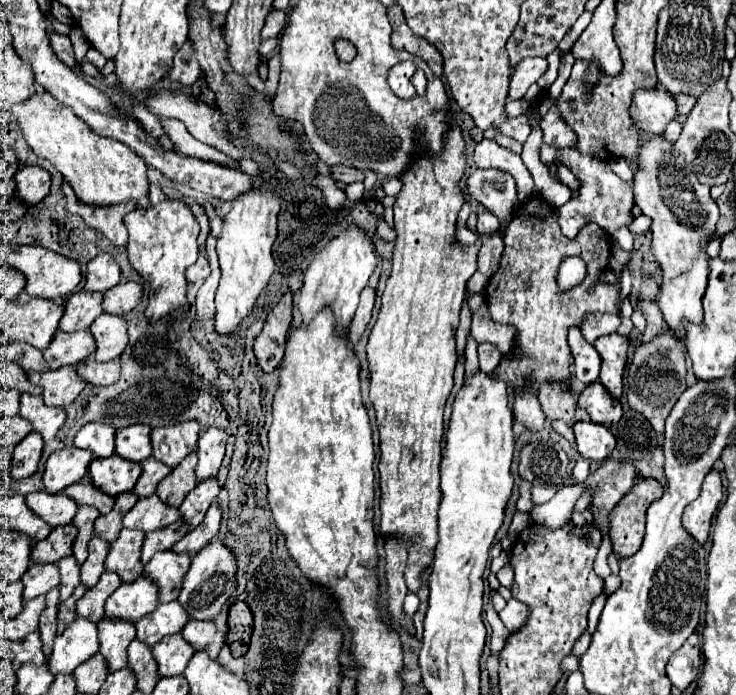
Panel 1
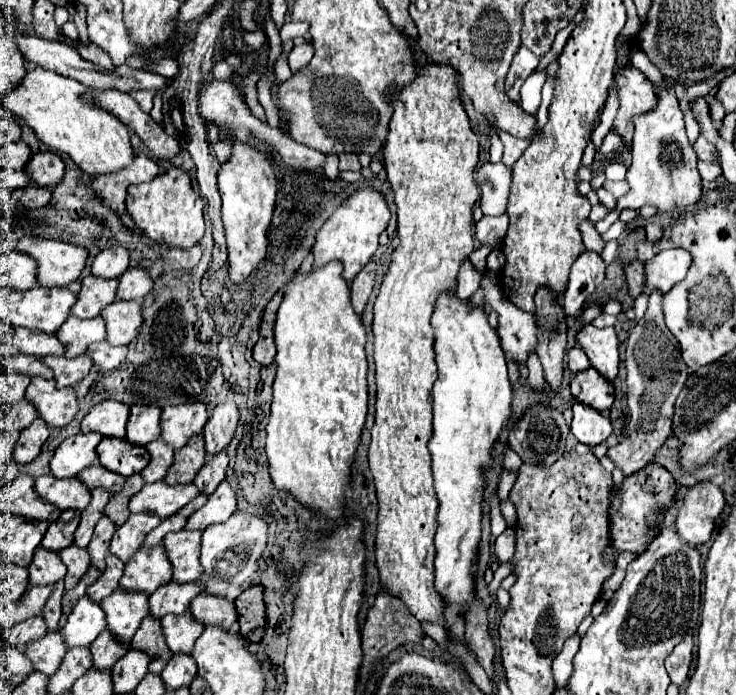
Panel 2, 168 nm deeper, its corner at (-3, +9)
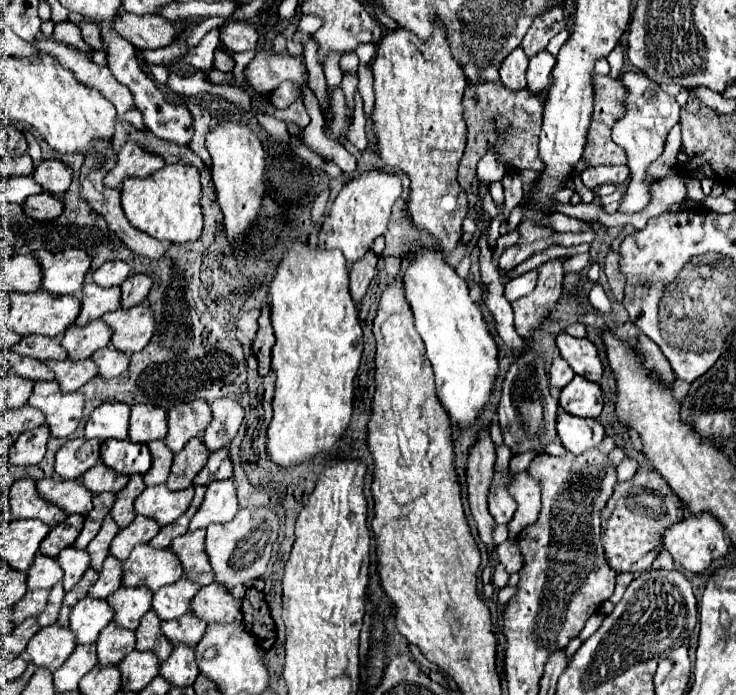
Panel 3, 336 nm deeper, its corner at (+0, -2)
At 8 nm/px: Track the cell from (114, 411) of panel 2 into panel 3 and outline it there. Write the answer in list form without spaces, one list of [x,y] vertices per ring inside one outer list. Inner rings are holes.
[[[122,402],[114,404],[100,404],[88,418],[84,436],[86,438],[98,438],[98,440],[124,440],[128,438],[128,418],[130,418],[130,406]]]

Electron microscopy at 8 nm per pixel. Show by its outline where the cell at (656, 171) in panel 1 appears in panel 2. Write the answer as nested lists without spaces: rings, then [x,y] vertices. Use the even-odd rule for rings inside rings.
[[[659,89],[655,109],[633,117],[633,125],[633,163],[627,171],[629,191],[619,199],[619,209],[643,205],[655,205],[661,213],[673,213],[677,207],[693,209],[699,203],[703,191],[697,171],[697,157],[687,141],[677,95],[671,89]]]

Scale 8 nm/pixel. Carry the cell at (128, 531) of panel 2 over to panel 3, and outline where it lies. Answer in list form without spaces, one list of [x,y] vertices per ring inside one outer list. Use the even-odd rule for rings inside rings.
[[[136,516],[128,528],[124,528],[116,534],[116,538],[110,544],[110,554],[114,558],[118,558],[120,562],[124,562],[130,556],[134,546],[150,542],[158,532],[160,532],[160,526],[152,518]]]

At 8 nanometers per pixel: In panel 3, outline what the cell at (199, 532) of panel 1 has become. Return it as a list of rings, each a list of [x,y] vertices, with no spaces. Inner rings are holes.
[[[232,480],[212,482],[206,490],[200,510],[190,522],[190,532],[208,528],[208,524],[230,522],[236,516],[236,512],[238,512],[238,500],[234,482]]]

